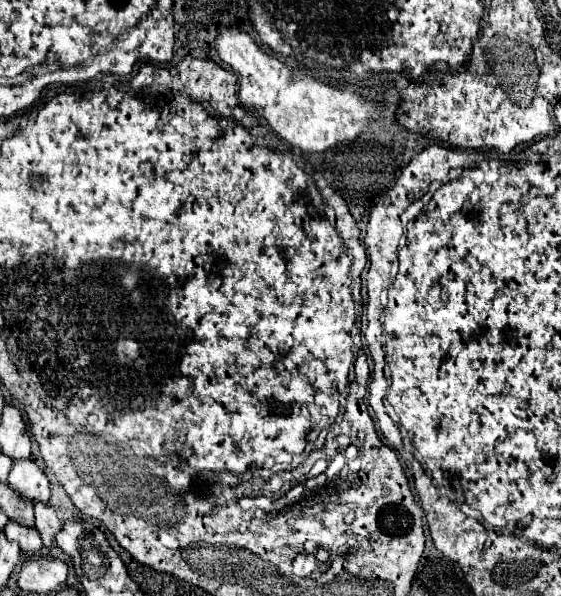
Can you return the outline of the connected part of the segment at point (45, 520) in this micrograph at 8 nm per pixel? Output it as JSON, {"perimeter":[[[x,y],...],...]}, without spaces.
{"perimeter":[[[35,501],[33,505],[35,505],[35,525],[41,533],[43,545],[51,547],[51,543],[55,539],[55,533],[61,529],[61,521],[57,519],[57,513],[53,511],[51,505],[39,503],[39,501]]]}

